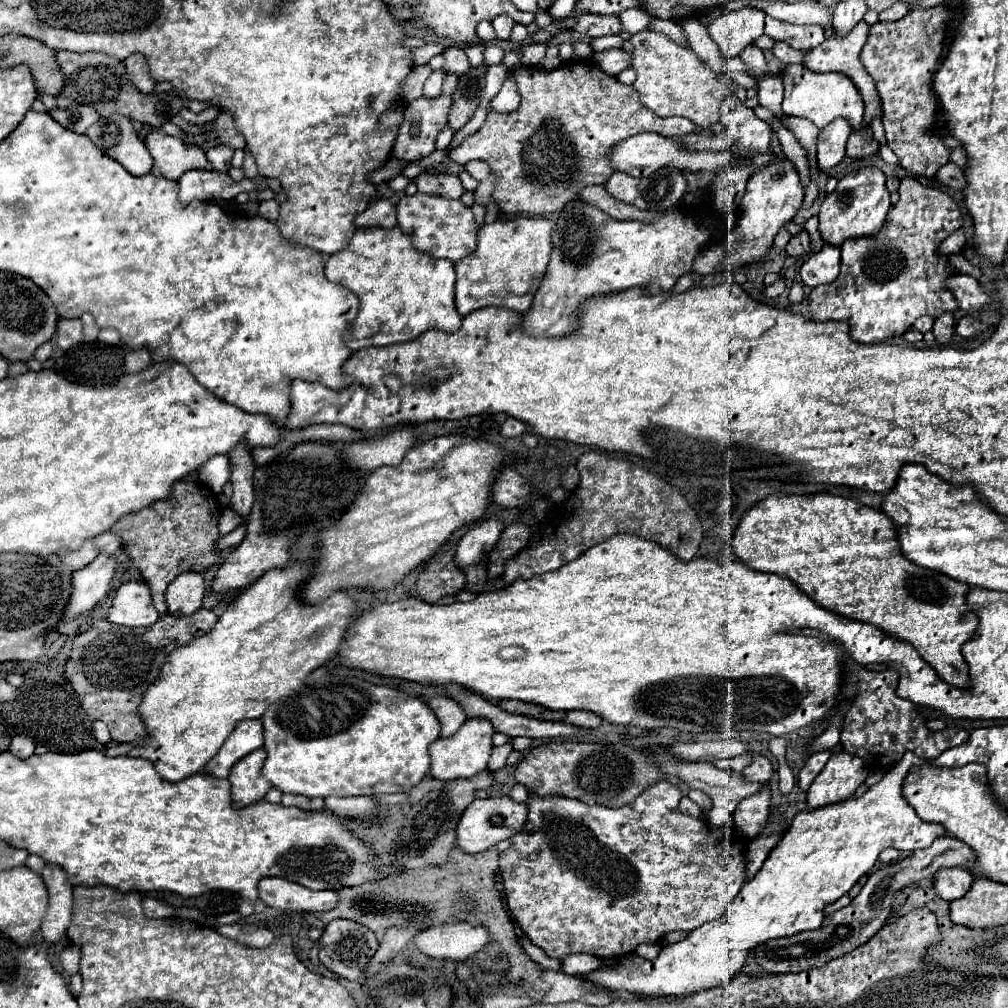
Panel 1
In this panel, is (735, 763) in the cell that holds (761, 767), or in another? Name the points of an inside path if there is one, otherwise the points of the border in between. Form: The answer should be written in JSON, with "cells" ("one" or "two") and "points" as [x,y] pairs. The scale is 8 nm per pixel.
{"cells":"two","points":[[740,772],[743,771],[743,769],[746,769],[752,763],[753,754]]}

